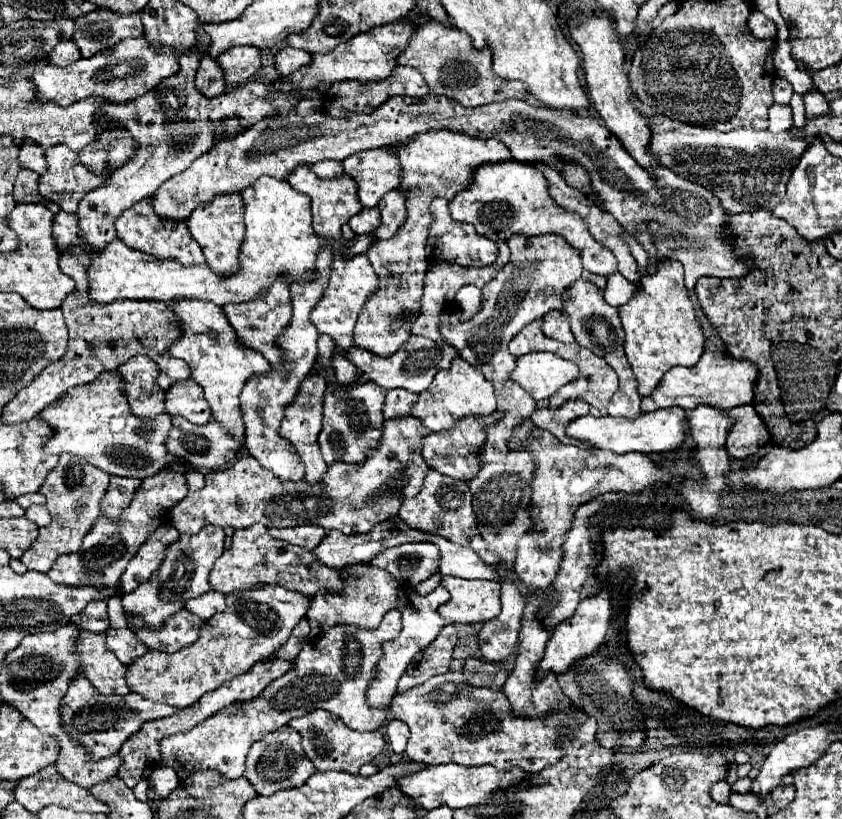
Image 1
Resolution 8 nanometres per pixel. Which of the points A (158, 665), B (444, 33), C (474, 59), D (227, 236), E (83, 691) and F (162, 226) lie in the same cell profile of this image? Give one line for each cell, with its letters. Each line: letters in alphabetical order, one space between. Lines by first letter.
A
B C
D
E
F

